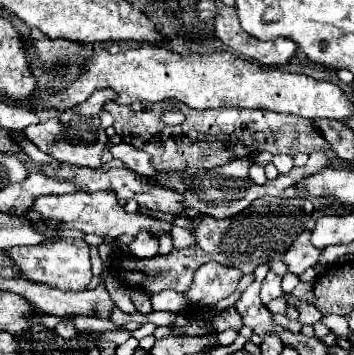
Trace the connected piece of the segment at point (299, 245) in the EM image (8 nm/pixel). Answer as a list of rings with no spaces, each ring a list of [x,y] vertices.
[[[302,231],[296,241],[292,243],[292,247],[288,249],[288,253],[284,255],[284,261],[288,263],[288,271],[300,275],[304,273],[308,267],[318,265],[322,249],[316,249],[310,243],[310,231]]]

